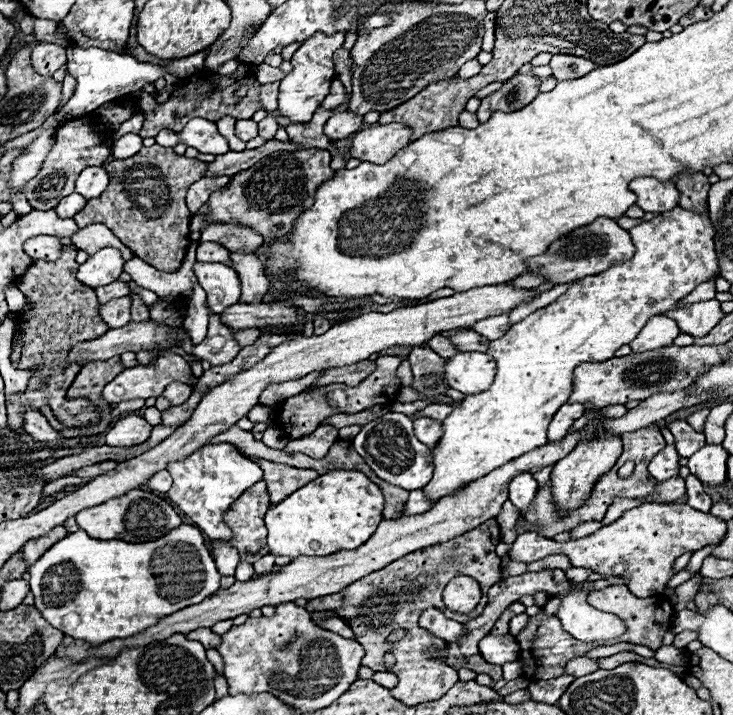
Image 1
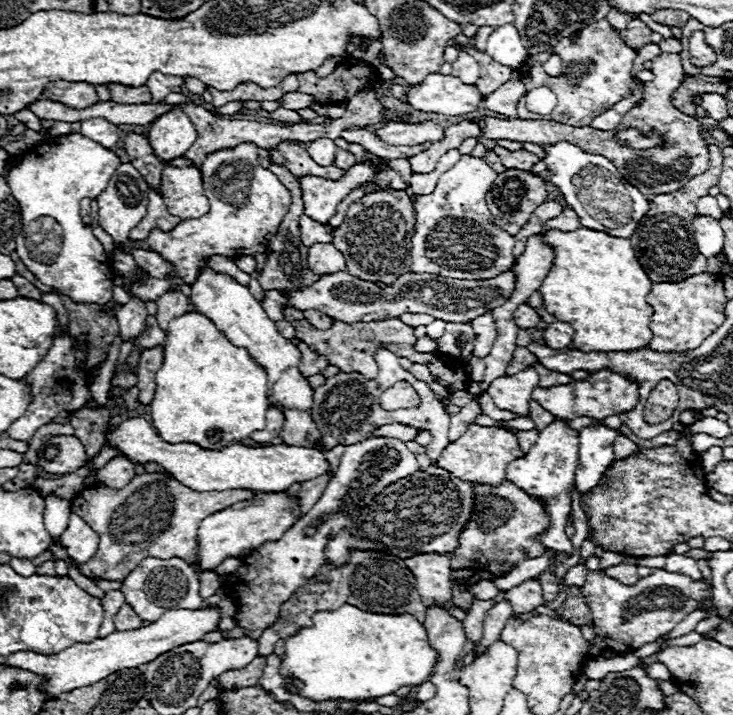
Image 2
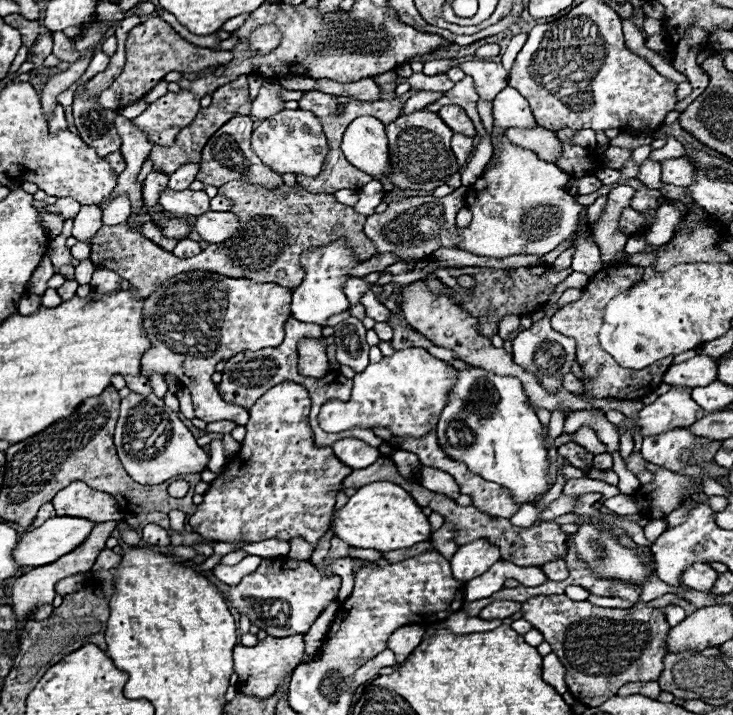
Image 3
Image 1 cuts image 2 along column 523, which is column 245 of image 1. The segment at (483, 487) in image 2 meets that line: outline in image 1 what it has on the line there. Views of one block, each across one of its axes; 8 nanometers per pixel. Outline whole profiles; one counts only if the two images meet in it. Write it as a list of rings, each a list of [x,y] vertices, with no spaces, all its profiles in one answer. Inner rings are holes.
[[[264,482],[250,486],[226,512],[224,522],[232,530],[232,538],[224,540],[240,552],[240,560],[256,562],[268,554],[264,512],[270,508],[270,496]]]

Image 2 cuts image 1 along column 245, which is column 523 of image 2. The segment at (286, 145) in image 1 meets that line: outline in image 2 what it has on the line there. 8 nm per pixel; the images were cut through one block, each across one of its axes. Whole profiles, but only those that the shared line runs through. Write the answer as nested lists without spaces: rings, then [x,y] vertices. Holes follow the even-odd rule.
[[[480,140],[480,142],[482,142],[484,146],[488,146],[488,148],[492,148],[492,150],[498,154],[500,162],[502,162],[506,168],[532,170],[532,166],[540,160],[536,154],[526,152],[526,150],[514,150],[514,152],[510,152],[510,150],[506,150],[506,148],[498,146],[494,140]]]

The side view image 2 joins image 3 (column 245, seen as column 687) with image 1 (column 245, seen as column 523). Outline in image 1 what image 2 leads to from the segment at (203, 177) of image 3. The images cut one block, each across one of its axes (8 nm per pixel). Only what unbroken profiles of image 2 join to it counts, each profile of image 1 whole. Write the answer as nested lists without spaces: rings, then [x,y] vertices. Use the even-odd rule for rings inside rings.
[[[238,120],[238,122],[236,122],[236,136],[238,136],[240,140],[244,140],[244,142],[256,138],[256,136],[258,136],[258,124],[256,124],[254,120],[250,120],[250,122]]]

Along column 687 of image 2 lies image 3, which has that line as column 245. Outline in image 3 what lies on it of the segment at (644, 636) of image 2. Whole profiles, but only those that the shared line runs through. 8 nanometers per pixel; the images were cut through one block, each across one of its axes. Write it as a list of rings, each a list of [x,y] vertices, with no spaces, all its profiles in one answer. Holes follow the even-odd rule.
[[[288,556],[266,558],[256,572],[244,576],[240,584],[230,586],[226,598],[240,614],[250,618],[250,624],[266,630],[268,636],[292,636],[292,632],[308,632],[328,600],[338,596],[341,582],[340,576],[322,576],[306,560],[292,560]]]

